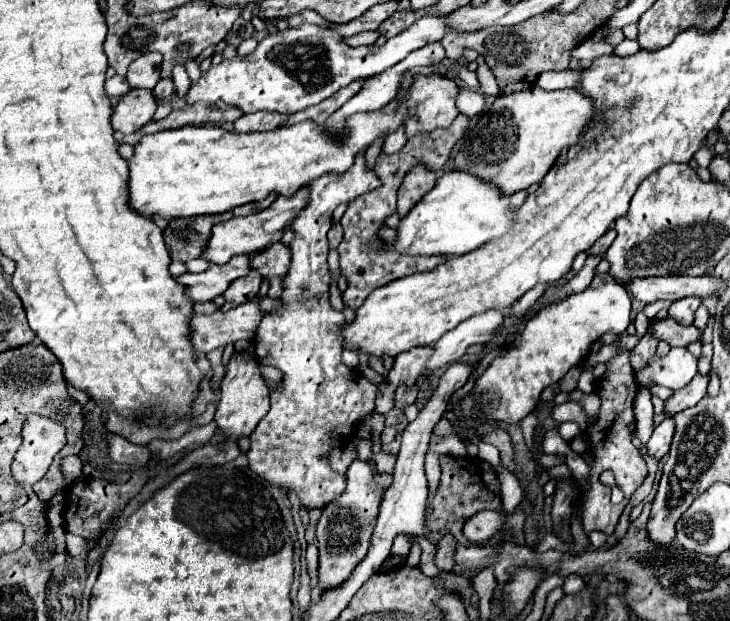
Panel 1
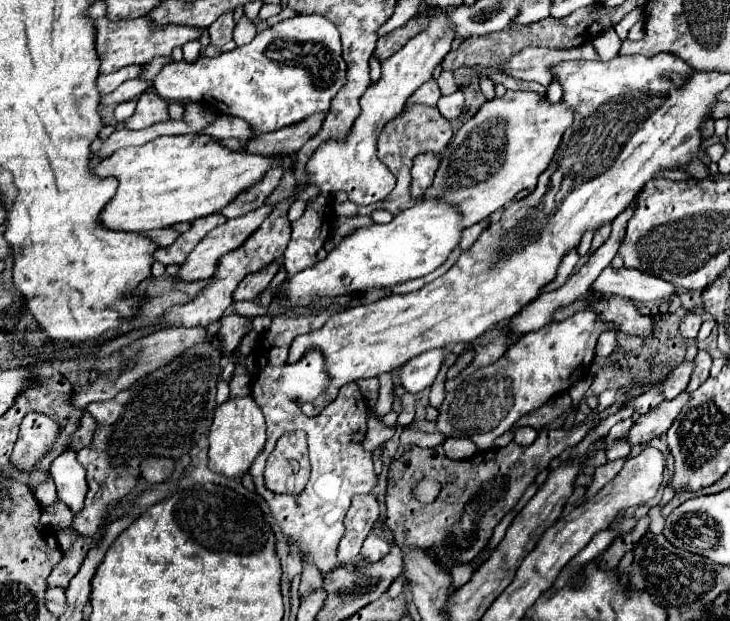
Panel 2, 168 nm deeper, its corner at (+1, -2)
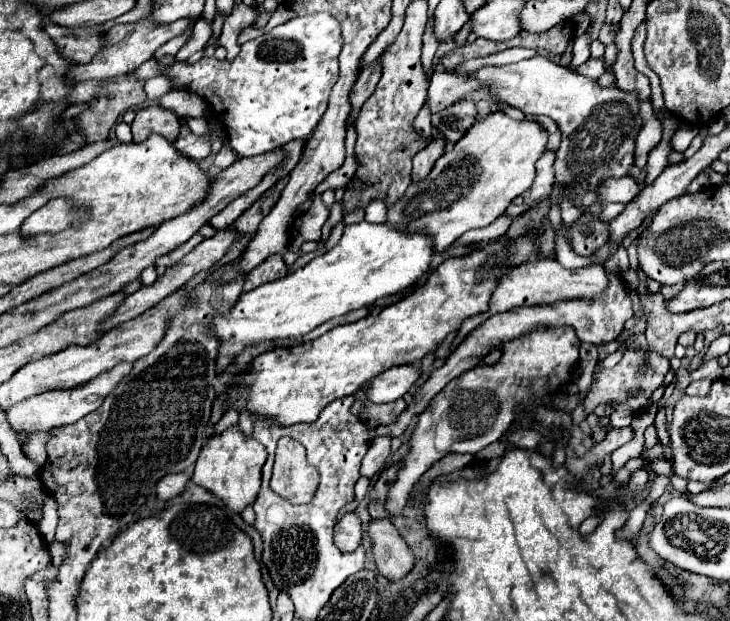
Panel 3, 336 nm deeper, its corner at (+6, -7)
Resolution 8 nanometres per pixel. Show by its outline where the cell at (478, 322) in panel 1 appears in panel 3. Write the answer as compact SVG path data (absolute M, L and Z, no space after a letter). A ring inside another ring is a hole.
M417 364L395 366L371 380L371 390L367 398L375 404L393 402L397 398L403 398L419 378L421 378L421 368Z

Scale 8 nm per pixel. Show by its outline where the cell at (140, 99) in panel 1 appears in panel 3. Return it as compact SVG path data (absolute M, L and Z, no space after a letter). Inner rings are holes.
M151 104L147 108L137 110L137 116L131 124L133 142L143 142L151 134L161 134L169 142L173 142L179 136L179 128L181 120L177 118L177 114L161 108L159 104Z

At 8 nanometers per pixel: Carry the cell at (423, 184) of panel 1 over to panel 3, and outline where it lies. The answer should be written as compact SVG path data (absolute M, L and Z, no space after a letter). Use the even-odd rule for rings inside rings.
M435 138L425 150L417 152L413 158L413 172L411 172L411 182L421 182L423 178L427 178L427 174L431 172L433 164L439 160L439 156L445 152L445 142L441 138Z

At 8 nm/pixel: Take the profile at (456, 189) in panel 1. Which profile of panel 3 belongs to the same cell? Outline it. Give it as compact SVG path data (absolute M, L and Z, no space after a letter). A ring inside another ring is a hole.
M359 222L353 226L347 226L343 232L343 238L339 244L325 254L313 258L309 264L299 268L297 272L275 280L267 282L251 292L241 294L239 302L233 306L233 312L215 316L213 318L213 334L219 340L229 340L241 346L257 344L257 342L269 342L277 338L289 338L289 336L303 336L311 332L315 326L323 324L329 318L343 316L351 310L359 310L365 306L371 306L375 300L397 294L407 290L409 286L417 284L429 270L431 258L435 256L433 250L433 238L429 234L407 234L395 230L391 224L369 224L369 222Z

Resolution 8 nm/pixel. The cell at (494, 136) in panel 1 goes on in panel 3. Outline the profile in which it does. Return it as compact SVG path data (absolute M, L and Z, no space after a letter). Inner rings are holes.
M491 112L485 118L477 120L465 136L453 144L451 150L447 150L433 166L431 174L421 180L419 184L411 184L405 198L393 206L393 210L387 210L387 222L393 222L397 230L409 230L409 232L429 232L433 236L433 244L437 252L443 252L447 246L451 246L463 232L471 228L483 228L489 226L495 218L499 218L511 200L525 190L531 188L537 170L535 162L543 156L547 150L547 132L539 122L533 120L513 120L505 112Z

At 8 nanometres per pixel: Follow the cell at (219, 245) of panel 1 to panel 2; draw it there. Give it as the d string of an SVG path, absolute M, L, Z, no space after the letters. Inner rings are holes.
M262 205L262 207L250 211L250 213L242 215L242 217L228 219L226 223L218 225L216 229L212 229L212 231L196 245L196 249L186 257L186 261L180 265L180 271L178 271L178 275L176 275L178 281L200 281L200 279L210 279L210 275L214 273L216 261L218 261L222 255L226 255L226 253L238 249L238 247L260 227L260 223L270 215L270 211L272 211L272 205Z

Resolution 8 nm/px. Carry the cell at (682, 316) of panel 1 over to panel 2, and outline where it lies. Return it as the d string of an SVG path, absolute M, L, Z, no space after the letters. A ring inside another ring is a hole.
M696 313L686 315L686 317L682 319L682 323L680 323L680 333L682 333L682 337L686 337L686 339L696 339L700 325L702 325L702 317L700 317L700 315L696 315Z

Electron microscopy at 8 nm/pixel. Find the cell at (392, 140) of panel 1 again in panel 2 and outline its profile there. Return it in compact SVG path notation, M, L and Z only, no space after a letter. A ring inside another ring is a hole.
M430 79L430 81L426 81L412 97L410 97L410 101L418 101L418 103L426 103L426 105L436 105L438 103L438 99L440 99L440 89L438 89L438 83L436 83L436 79Z

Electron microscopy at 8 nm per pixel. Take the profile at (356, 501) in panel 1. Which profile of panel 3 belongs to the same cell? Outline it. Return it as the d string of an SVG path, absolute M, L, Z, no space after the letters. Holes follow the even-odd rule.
M347 512L335 526L335 544L341 552L353 552L363 538L363 524L359 514Z

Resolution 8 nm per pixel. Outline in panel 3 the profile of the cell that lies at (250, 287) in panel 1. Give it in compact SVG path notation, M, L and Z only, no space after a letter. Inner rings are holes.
M269 256L261 266L253 268L247 276L245 276L245 284L243 284L243 292L249 292L265 282L273 282L277 278L283 278L287 274L287 266L283 262L281 256Z

